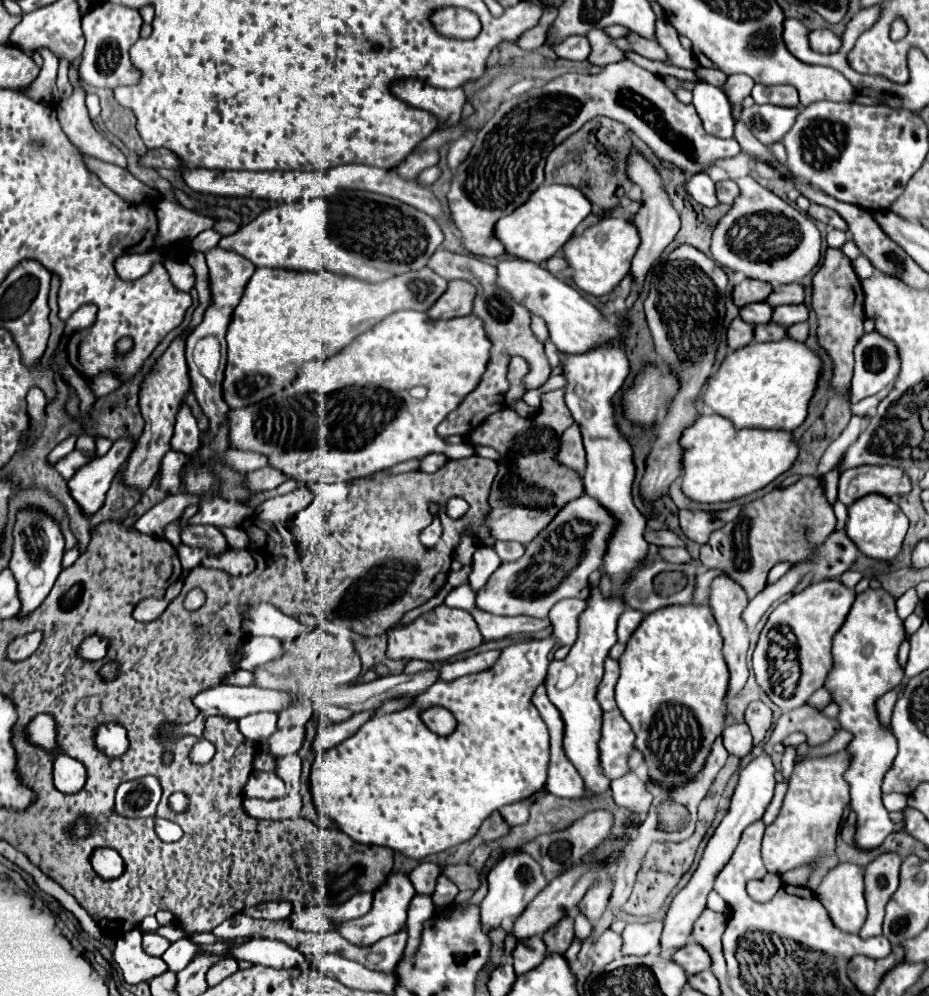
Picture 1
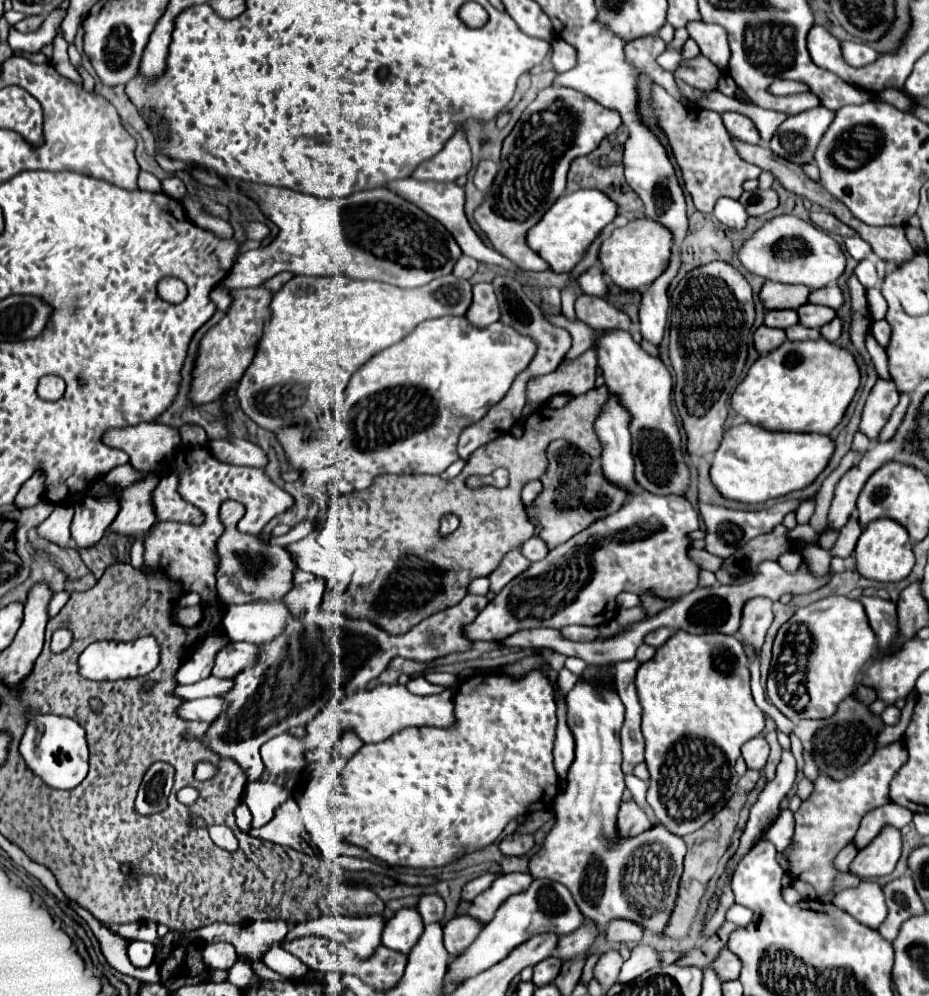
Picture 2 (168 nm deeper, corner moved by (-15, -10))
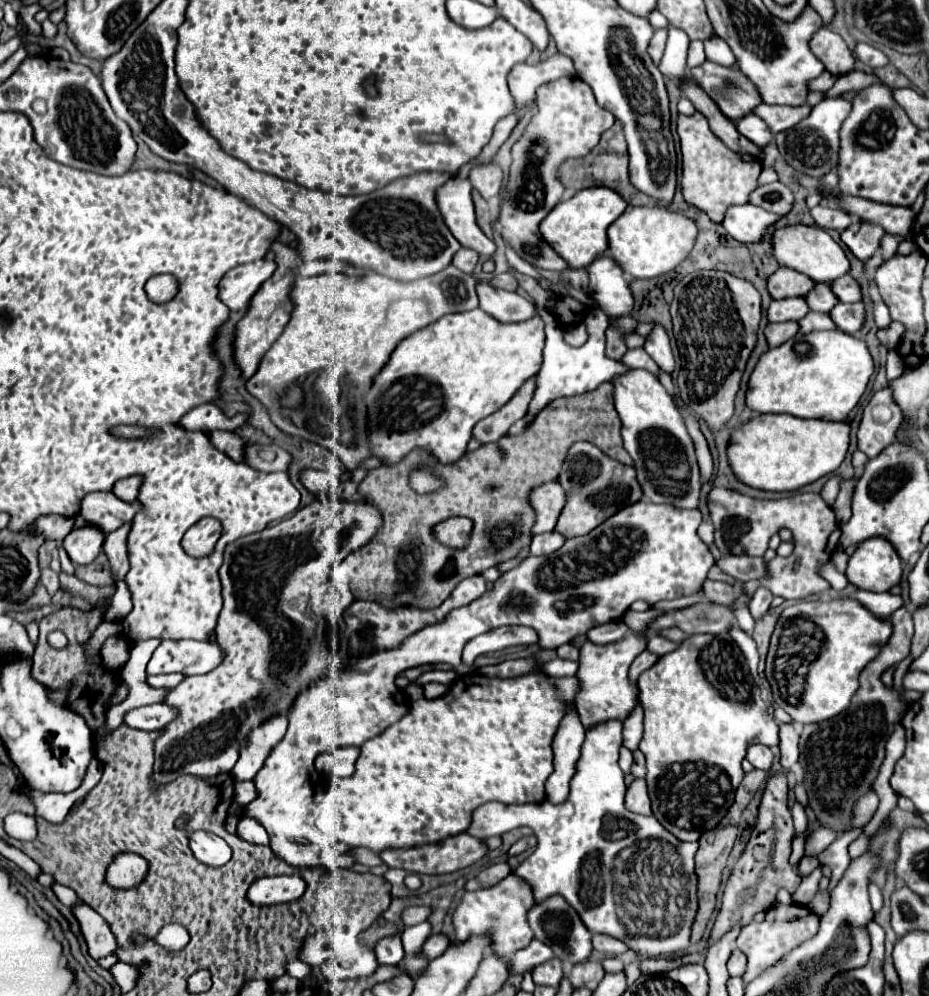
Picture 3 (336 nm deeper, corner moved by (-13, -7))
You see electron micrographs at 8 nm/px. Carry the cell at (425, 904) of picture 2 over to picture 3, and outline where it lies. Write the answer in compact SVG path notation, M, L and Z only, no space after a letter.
M409 906L409 908L405 908L405 910L401 912L401 922L403 922L405 926L413 926L413 924L425 922L429 914L431 914L431 910L425 908L425 906Z

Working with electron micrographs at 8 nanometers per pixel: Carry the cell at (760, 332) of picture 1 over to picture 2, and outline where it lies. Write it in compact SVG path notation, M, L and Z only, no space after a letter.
M793 325L793 327L785 329L785 333L787 333L787 341L805 341L805 339L819 337L819 329L807 329L803 325Z

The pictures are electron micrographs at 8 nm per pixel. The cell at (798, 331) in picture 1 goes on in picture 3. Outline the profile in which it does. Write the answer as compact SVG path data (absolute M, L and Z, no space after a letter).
M839 302L831 310L831 316L833 316L839 330L843 330L847 334L855 334L865 324L865 306L861 302L859 304L843 304L843 302Z

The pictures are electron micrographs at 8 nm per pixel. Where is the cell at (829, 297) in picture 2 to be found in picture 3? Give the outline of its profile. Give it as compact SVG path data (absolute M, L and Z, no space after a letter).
M849 274L837 278L831 286L841 302L861 302L861 288L859 288L857 280L851 278Z

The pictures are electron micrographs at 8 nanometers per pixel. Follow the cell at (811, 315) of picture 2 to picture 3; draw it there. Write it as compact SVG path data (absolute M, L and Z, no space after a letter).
M831 282L815 284L815 288L805 296L805 300L809 302L811 310L819 310L819 312L829 312L839 302L839 298L833 296Z

